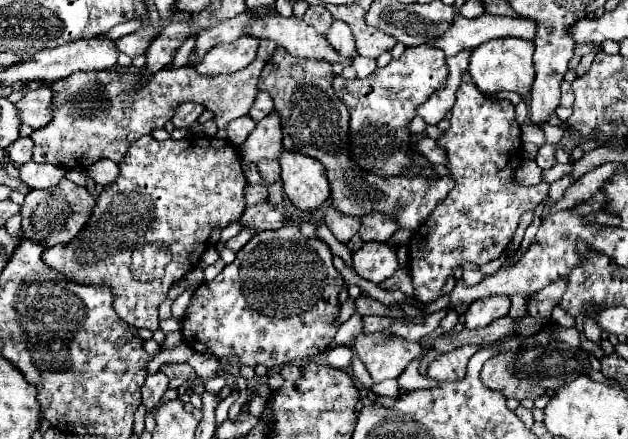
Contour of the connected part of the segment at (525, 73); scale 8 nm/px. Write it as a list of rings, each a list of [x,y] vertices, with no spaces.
[[[503,38],[503,40],[491,40],[483,46],[477,46],[471,50],[471,62],[469,62],[469,74],[473,84],[487,96],[493,96],[501,90],[517,92],[519,96],[525,96],[535,78],[533,70],[533,42],[525,42],[519,38]]]

